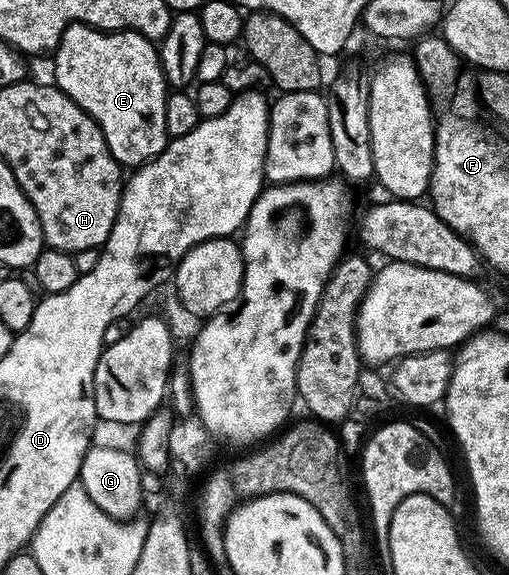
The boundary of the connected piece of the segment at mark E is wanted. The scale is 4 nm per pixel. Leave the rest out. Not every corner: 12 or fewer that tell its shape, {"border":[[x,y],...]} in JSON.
{"border":[[75,22],[53,83],[119,164],[166,149],[155,41]]}

